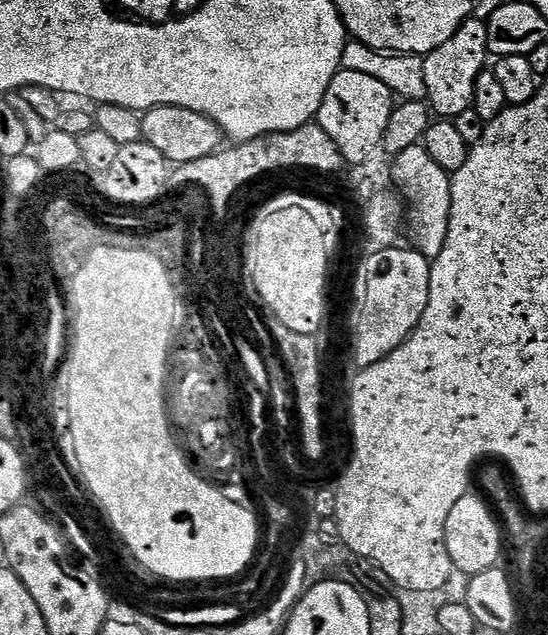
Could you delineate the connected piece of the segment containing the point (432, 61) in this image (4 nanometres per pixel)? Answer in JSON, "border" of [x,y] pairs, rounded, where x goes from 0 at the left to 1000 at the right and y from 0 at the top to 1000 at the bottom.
{"border":[[[858,27],[850,36],[838,39],[838,46],[830,52],[830,58],[823,58],[823,65],[814,65],[810,71],[801,71],[801,77],[774,88],[772,143],[792,183],[825,191],[834,186],[838,178],[861,170],[867,128],[874,121],[874,115],[887,110],[885,93],[892,91],[889,35],[869,27]]]}

